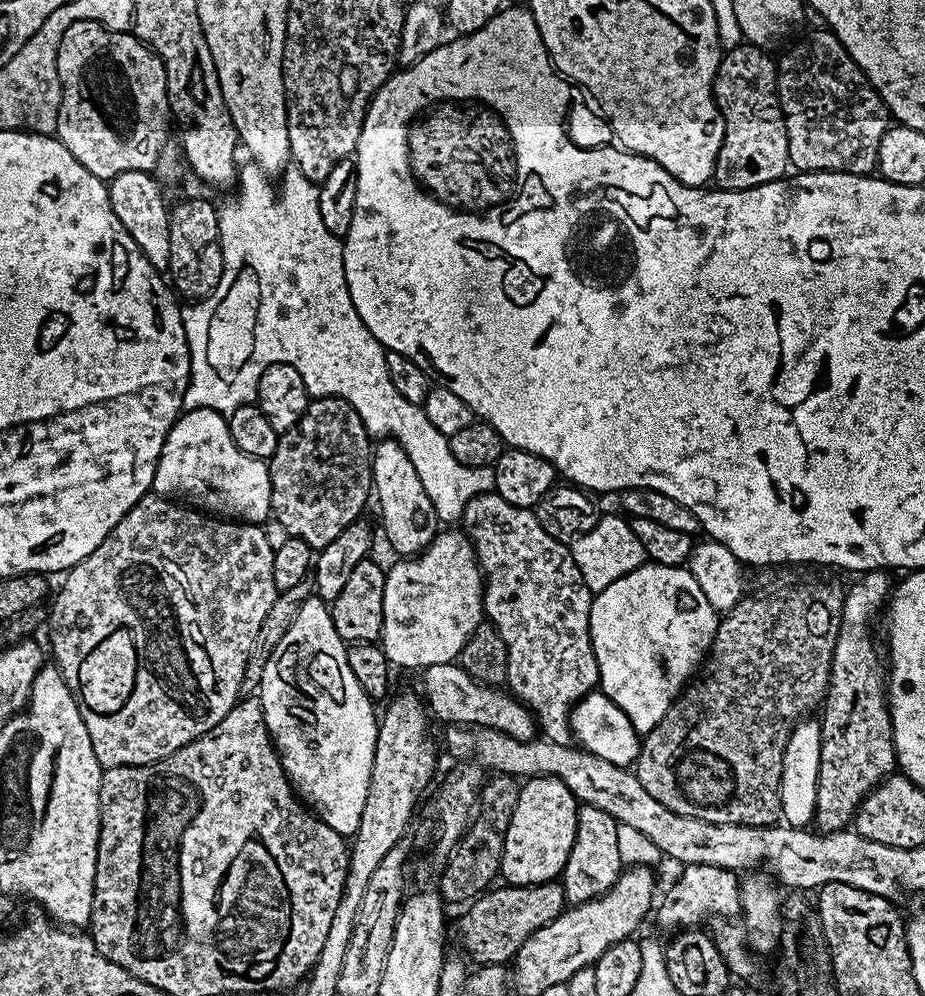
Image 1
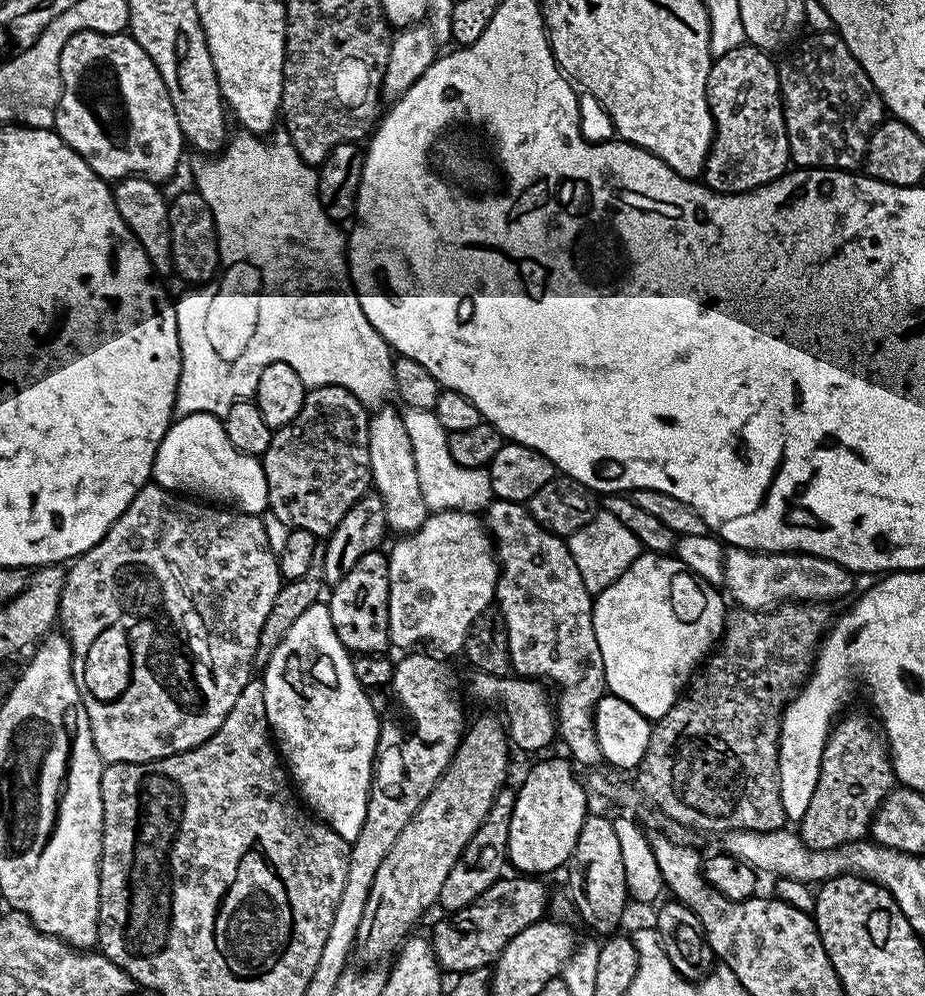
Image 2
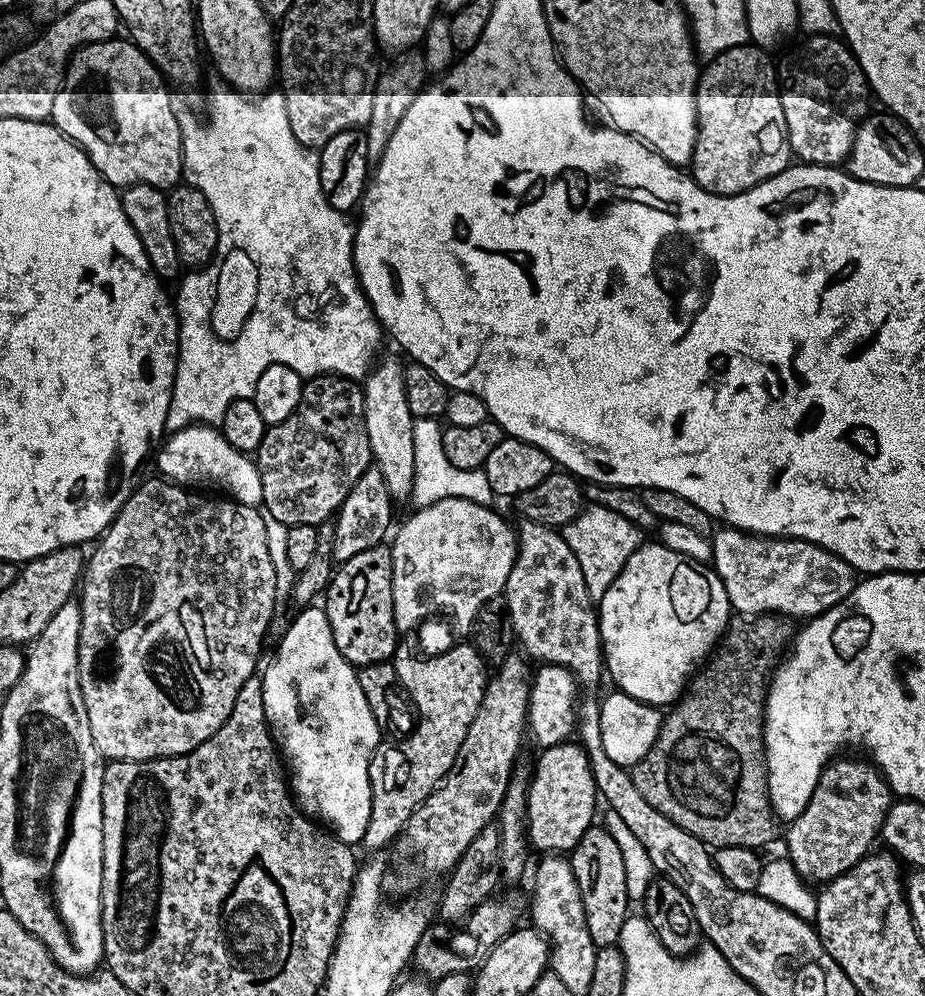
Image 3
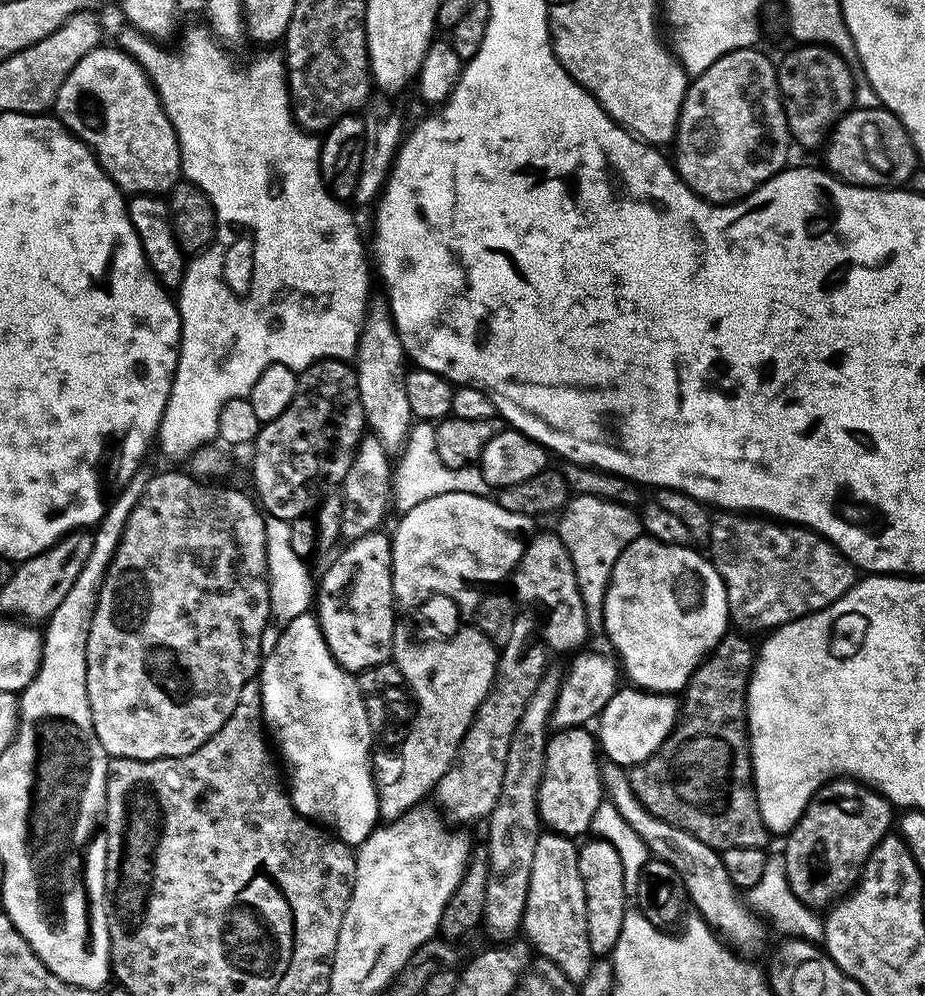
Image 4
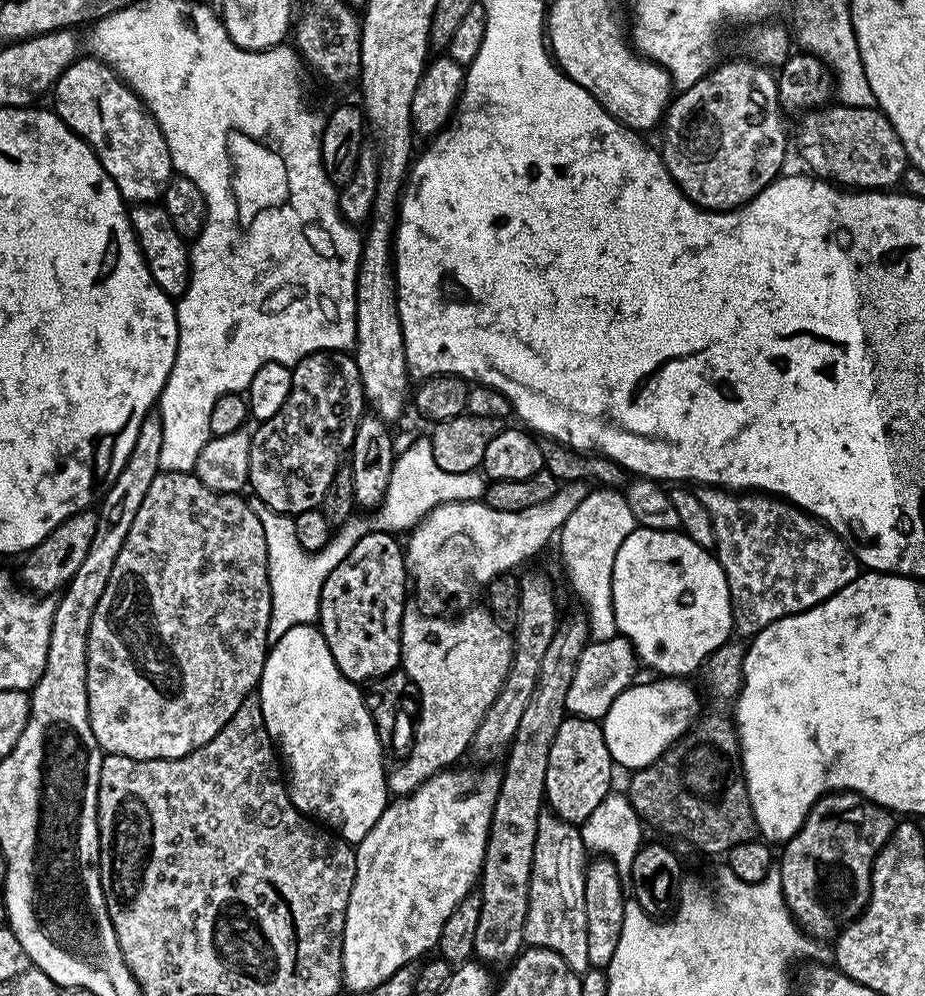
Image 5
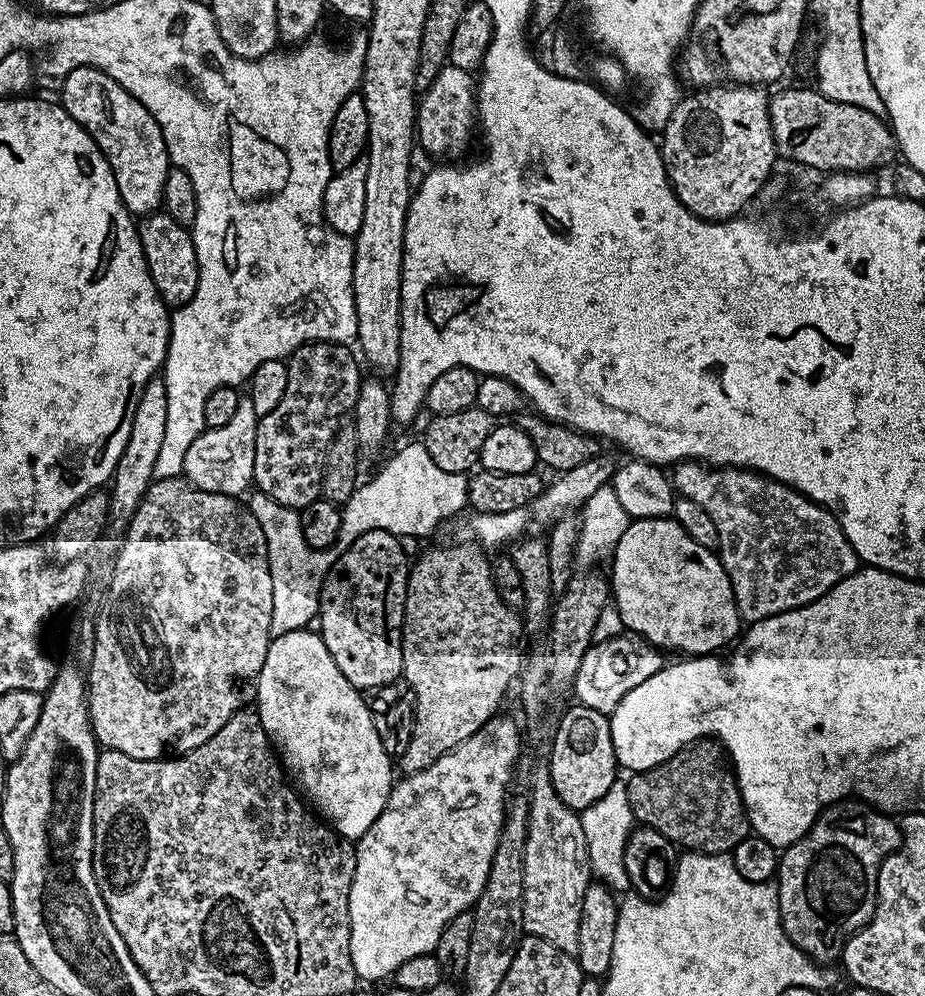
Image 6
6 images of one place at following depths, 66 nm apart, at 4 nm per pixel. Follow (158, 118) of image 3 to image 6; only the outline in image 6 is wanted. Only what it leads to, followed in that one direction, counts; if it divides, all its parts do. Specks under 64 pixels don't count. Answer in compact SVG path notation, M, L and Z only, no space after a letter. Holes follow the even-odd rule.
M97 68L70 70L70 74L64 77L59 88L59 103L68 111L70 118L74 118L74 122L78 122L92 135L94 142L102 150L104 157L108 159L110 170L118 182L118 194L129 212L136 218L144 218L155 213L164 202L164 187L170 161L162 130L158 122L154 122L146 106L142 106L142 102L135 100L118 82L114 82L114 78L110 78Z

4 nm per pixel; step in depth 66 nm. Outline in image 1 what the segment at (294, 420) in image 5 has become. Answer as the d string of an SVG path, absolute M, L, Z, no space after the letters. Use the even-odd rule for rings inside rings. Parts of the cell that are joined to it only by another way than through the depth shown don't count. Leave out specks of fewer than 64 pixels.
M318 396L309 399L302 418L294 428L280 433L280 441L271 460L267 461L272 487L271 515L285 527L289 536L302 538L314 550L330 546L346 526L361 519L363 510L370 504L372 487L373 437L369 436L358 410L337 396Z

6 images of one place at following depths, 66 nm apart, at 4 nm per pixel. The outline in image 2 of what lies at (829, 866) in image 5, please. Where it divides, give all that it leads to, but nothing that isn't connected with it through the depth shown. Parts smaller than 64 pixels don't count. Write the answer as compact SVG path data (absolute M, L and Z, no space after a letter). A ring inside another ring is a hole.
M848 716L837 719L828 734L828 741L822 750L822 762L814 795L806 814L798 821L798 835L802 843L811 848L839 848L841 844L855 844L869 835L870 825L880 808L880 803L888 797L897 783L896 772L892 769L892 757L881 729L871 719L864 716Z

